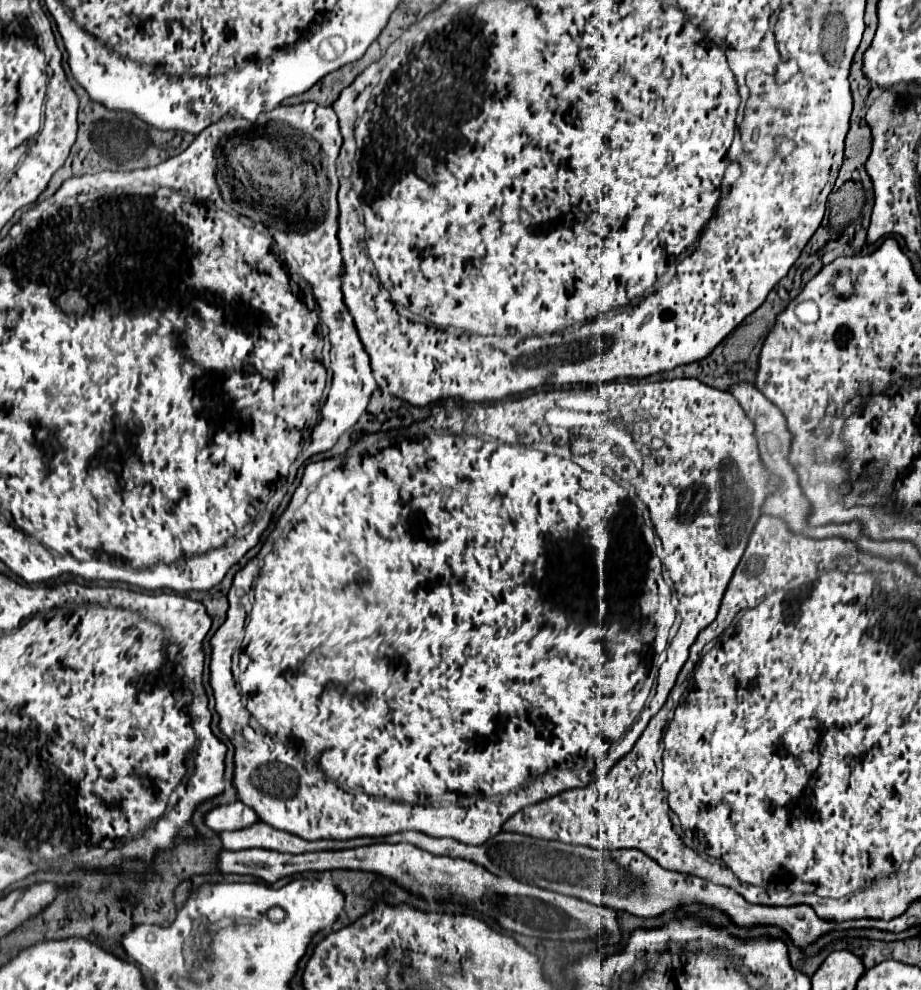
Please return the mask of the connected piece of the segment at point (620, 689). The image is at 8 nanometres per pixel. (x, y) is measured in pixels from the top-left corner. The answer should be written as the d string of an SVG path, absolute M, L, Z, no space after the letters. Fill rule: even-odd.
M682 378L682 380L664 380L664 382L656 382L656 384L654 384L654 383L648 383L648 382L638 382L638 383L637 383L637 384L629 384L629 383L620 383L620 382L614 382L614 381L613 381L613 382L609 382L609 383L606 383L606 382L604 382L604 384L593 384L593 385L590 385L590 386L587 386L587 387L586 387L586 386L578 386L578 388L574 388L574 398L578 398L578 402L582 402L582 406L586 406L586 410L590 410L590 418L598 418L598 422L602 422L602 418L606 418L606 415L607 415L607 416L608 416L608 417L609 417L609 418L610 418L610 420L612 420L612 421L616 421L616 423L619 423L619 422L622 422L622 421L623 421L623 423L624 423L624 422L625 422L625 421L626 421L626 420L627 420L627 421L630 421L630 420L629 420L629 419L634 419L634 420L642 420L642 422L646 422L646 424L650 424L650 426L654 426L654 438L653 438L653 439L652 439L652 444L654 444L654 450L650 450L650 454L646 454L646 456L642 456L642 466L634 466L634 462L630 462L630 458L618 458L618 466L616 466L616 468L614 468L614 470L612 470L612 468L610 468L610 466L608 466L608 464L604 464L604 460L602 460L602 456L596 456L596 454L598 454L598 452L594 452L594 454L592 454L592 456L588 456L588 454L572 454L572 452L570 452L570 448L568 448L568 446L566 446L566 440L562 440L562 436L554 436L554 440L552 440L552 436L550 436L550 434L548 434L548 428L546 428L546 426L545 426L545 435L543 435L543 433L542 433L542 427L544 427L544 418L542 418L542 414L544 414L544 412L548 412L548 410L552 410L552 408L554 408L554 406L556 406L556 400L558 400L558 394L556 394L556 391L546 391L546 392L535 392L535 393L533 393L533 394L532 394L532 395L529 395L529 396L526 396L526 398L518 398L518 400L516 400L516 398L514 398L514 400L512 400L512 398L506 398L506 400L500 400L500 402L492 402L492 404L488 404L488 406L482 406L482 404L468 404L468 406L464 406L464 404L456 404L456 402L446 402L446 404L442 404L442 406L434 406L434 408L432 408L432 414L430 414L430 418L428 418L428 420L422 420L422 422L414 422L414 424L412 424L412 426L408 426L408 428L400 428L400 430L388 430L388 432L376 432L376 434L368 434L368 436L362 436L362 438L360 438L360 440L358 440L358 442L356 442L356 444L354 444L354 446L350 446L350 448L348 448L348 450L346 450L346 452L344 452L344 454L342 454L342 456L336 456L336 458L330 458L330 462L326 462L326 460L328 460L328 458L327 458L327 459L323 459L323 460L320 460L320 461L317 461L317 462L311 462L311 463L309 463L309 464L308 464L308 465L306 465L306 467L305 467L305 470L304 470L304 474L303 474L303 476L302 476L302 479L301 479L301 482L300 482L300 485L299 485L299 486L298 486L298 488L297 488L297 489L296 489L296 490L295 490L295 492L294 492L294 494L293 494L293 496L292 496L292 498L291 498L291 500L290 500L290 503L289 503L289 505L288 505L288 507L287 507L287 508L286 508L286 510L285 510L285 512L284 512L284 514L283 514L283 515L282 515L282 519L283 519L283 520L285 520L285 521L286 521L286 522L288 522L288 526L286 526L286 530L284 530L284 536L282 536L282 538L280 538L280 540L276 540L276 542L274 542L274 548L272 548L272 552L270 552L270 554L268 554L268 556L266 556L266 558L264 558L264 566L262 566L262 568L261 568L261 565L260 565L260 562L259 562L259 560L258 560L258 558L257 558L257 557L256 557L256 558L254 558L254 559L252 559L252 560L251 560L251 561L249 561L249 562L248 562L248 563L247 563L247 565L246 565L246 566L245 566L245 567L244 567L244 568L242 568L242 569L241 569L241 570L240 570L240 571L238 571L238 572L237 572L237 573L236 573L236 575L235 575L235 576L234 576L234 579L233 579L233 584L232 584L232 587L231 587L231 589L230 589L230 591L229 591L229 593L228 593L228 597L227 597L227 598L228 598L228 602L229 602L229 608L228 608L228 618L226 618L226 622L224 622L224 624L222 624L222 626L220 626L220 628L218 628L218 630L216 630L216 634L214 634L214 636L212 636L212 640L210 640L210 646L212 646L212 662L210 662L210 674L212 674L212 676L210 676L210 684L212 684L212 688L214 688L214 698L216 698L216 712L218 712L218 714L220 714L220 728L222 728L222 732L224 732L224 734L226 734L226 736L227 736L227 737L228 737L228 738L233 738L233 734L236 734L236 736L242 736L242 734L244 734L244 736L248 736L248 722L250 722L250 718L251 718L251 716L254 716L254 718L256 718L256 722L258 722L258 724L260 724L260 726L258 726L258 730L266 730L266 734L254 734L254 742L238 742L238 746L236 746L236 754L234 754L234 762L236 762L236 770L234 770L234 788L236 788L236 790L238 790L238 798L240 798L240 800L242 800L242 802L244 802L244 804L246 804L246 806L250 806L250 808L254 808L254 810L256 810L256 814L258 814L258 816L260 816L260 820L262 820L262 822L266 822L266 824L270 824L270 826L272 826L272 828L278 828L278 830L286 830L286 832L290 832L290 834L296 834L296 836L300 836L300 838L304 838L304 840L330 840L330 838L332 838L332 840L350 840L350 838L358 838L358 836L372 836L372 838L376 838L376 836L388 836L388 834L396 834L396 832L404 832L404 830L416 830L416 832L422 832L422 834L428 834L428 836L434 836L434 838L454 838L454 840L458 840L458 842L464 842L464 844L472 844L472 846L480 846L480 844L484 844L484 842L486 842L486 840L488 840L488 838L494 838L494 836L496 836L496 834L498 834L498 832L500 832L500 830L502 830L502 824L504 824L504 822L506 822L506 820L508 820L508 818L510 818L510 816L514 816L514 814L516 814L516 812L518 812L518 810L522 810L522 808L524 808L524 806L528 806L528 804L536 804L536 802L540 802L540 800L546 800L546 798L550 798L550 796L556 796L556 794L560 794L560 792L564 792L564 790L572 790L572 788L584 788L584 786L588 786L588 784L590 784L590 782L594 782L594 780L596 780L596 778L598 778L598 776L604 776L604 774L608 774L608 772L610 772L610 768L612 768L612 766L614 766L614 764L616 764L616 762L618 762L618 760L620 760L620 758L622 758L622 756L626 756L626 754L628 754L628 752L630 752L630 750L632 750L632 746L634 746L634 744L636 744L636 740L638 740L638 738L640 738L640 734L642 734L642 730L644 730L644 728L646 728L646 724L648 724L648 720L650 720L650 718L652 718L652 716L654 716L654 714L656 714L656 712L658 712L658 710L660 710L660 708L662 708L662 706L664 706L664 702L666 702L666 698L668 698L668 694L670 694L670 690L672 690L672 686L674 686L674 682L676 682L676 676L678 676L678 672L680 672L680 668L682 668L682 666L684 666L684 662L686 662L686 660L688 660L688 650L690 650L690 646L692 646L692 644L694 644L694 640L696 640L696 636L698 636L698 634L700 634L700 630L704 630L704 628L706 628L706 626L708 626L708 624L712 624L712 622L714 622L714 618L716 618L716 614L718 614L718 606L720 606L720 602L722 602L722 596L724 596L724 592L726 592L726 586L728 586L728 582L730 582L730 578L732 578L732 574L734 574L734 570L736 570L736 566L738 566L738 562L740 562L740 558L742 558L742 554L744 554L744 550L746 550L746 546L748 546L748 540L750 540L750 534L752 534L752 530L754 530L754 526L756 526L756 522L758 522L758 518L760 518L760 516L762 516L762 502L764 502L764 500L766 500L766 498L768 498L768 496L770 496L770 494L774 494L774 492L776 492L776 490L778 490L778 488L780 488L780 486L782 486L782 484L780 484L780 478L778 478L778 476L776 476L776 474L772 474L772 472L770 472L770 470L768 470L768 468L766 468L766 466L764 466L764 462L762 462L762 458L760 458L760 452L758 452L758 442L756 442L756 438L754 438L754 422L752 422L752 420L750 420L750 418L748 418L748 416L746 416L746 412L744 412L744 410L742 410L742 408L740 408L740 404L738 404L738 402L736 402L736 400L734 400L734 396L732 396L732 394L730 394L730 392L722 392L722 390L714 390L714 388L708 388L708 386L706 386L706 384L702 384L702 382L698 382L698 380L696 380L696 378ZM636 498L638 498L638 500L642 500L642 502L644 502L644 504L646 504L646 506L648 506L648 510L650 510L650 518L652 518L652 524L654 524L654 530L656 530L656 534L658 534L658 538L660 538L660 542L662 542L662 546L656 546L656 548L655 548L655 550L656 550L656 555L657 555L657 556L658 556L658 557L659 557L659 558L660 558L660 559L661 559L661 562L660 562L660 560L652 560L652 568L650 568L650 558L652 558L652 550L650 550L650 554L648 554L648 550L646 550L646 548L648 548L648 546L646 546L646 542L644 542L644 540L642 540L642 538L640 538L640 536L642 536L642 534L634 534L634 536L632 536L632 532L630 532L630 528L632 528L632 518L630 518L630 514L628 514L628 512L630 512L630 510L632 510L632 508L634 508L634 500L636 500ZM238 646L240 646L240 664L238 664L238 668L240 668L240 678L238 678L238 684L240 684L240 692L242 692L242 694L244 694L244 696L248 696L248 710L246 710L246 708L244 708L244 707L245 707L245 703L244 703L244 702L242 702L242 694L238 694L238 684L236 684L236 680L234 680L234 674L232 674L232 656L234 656L234 652L236 652L236 648L238 648Z

